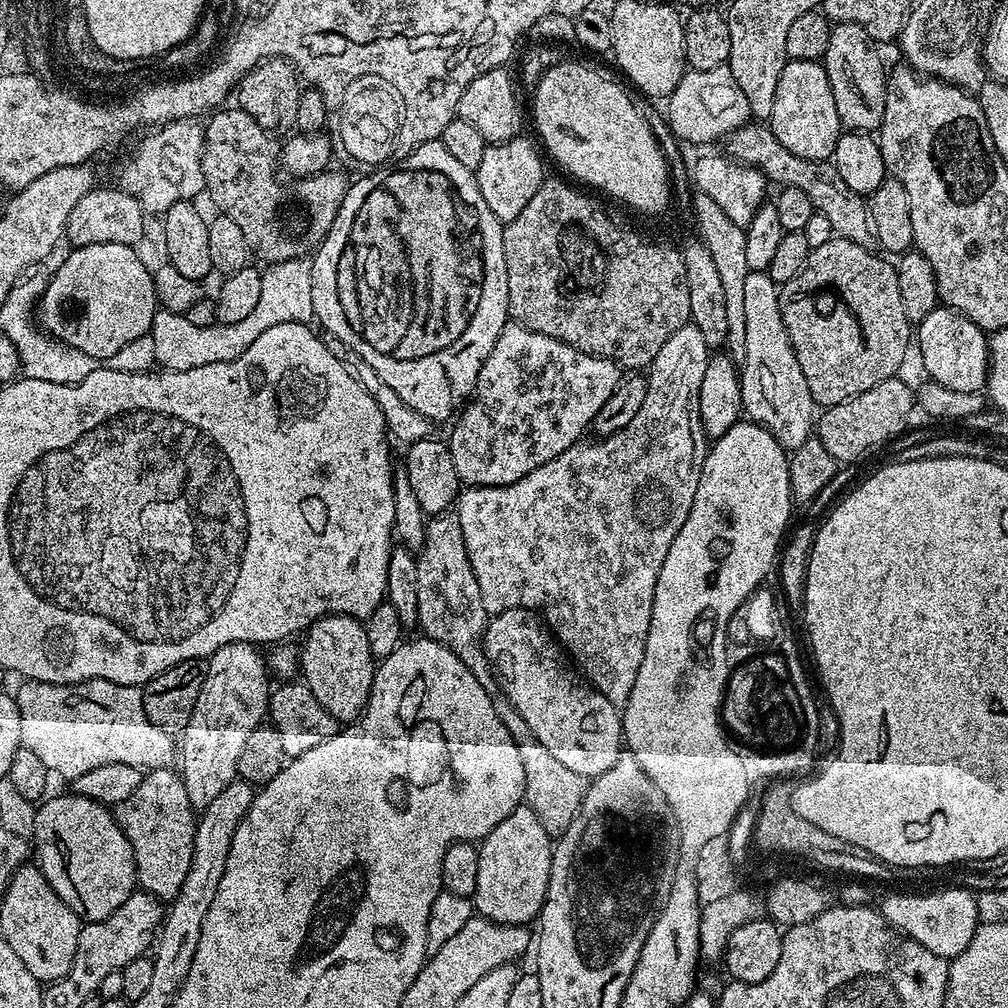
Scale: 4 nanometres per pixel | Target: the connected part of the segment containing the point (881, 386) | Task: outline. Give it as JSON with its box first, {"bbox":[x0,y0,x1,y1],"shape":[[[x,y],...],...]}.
{"bbox":[818,378,914,465],"shape":[[[893,378],[878,382],[878,386],[874,386],[868,392],[858,394],[841,404],[836,404],[833,408],[824,408],[819,413],[818,438],[822,442],[822,446],[826,446],[826,450],[830,450],[830,454],[834,454],[834,458],[841,465],[848,464],[851,460],[862,459],[867,452],[882,447],[884,443],[885,447],[909,427],[908,419],[912,416],[912,408],[914,412],[914,388],[900,379]]]}

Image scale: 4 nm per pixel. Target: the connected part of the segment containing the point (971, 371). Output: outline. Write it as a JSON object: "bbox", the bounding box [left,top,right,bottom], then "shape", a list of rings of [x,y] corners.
{"bbox":[914,306,988,392],"shape":[[[937,306],[914,328],[914,344],[920,347],[920,360],[934,384],[950,386],[950,390],[980,392],[988,382],[988,342],[983,328],[952,308]]]}

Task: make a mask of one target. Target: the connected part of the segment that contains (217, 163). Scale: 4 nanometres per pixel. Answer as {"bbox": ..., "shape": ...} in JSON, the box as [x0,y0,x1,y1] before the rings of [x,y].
{"bbox":[202,106,350,264],"shape":[[[238,106],[221,107],[219,110],[211,113],[210,119],[212,121],[206,124],[206,139],[204,141],[204,153],[202,154],[202,178],[204,179],[204,192],[206,196],[212,199],[212,204],[216,207],[215,211],[219,215],[230,218],[233,222],[242,229],[242,235],[246,238],[248,248],[257,257],[261,256],[264,262],[268,264],[277,264],[278,262],[286,262],[287,260],[298,260],[307,257],[309,253],[320,247],[320,243],[326,238],[326,234],[330,230],[330,226],[334,222],[334,218],[338,214],[338,210],[344,201],[344,195],[348,193],[348,186],[350,183],[349,177],[346,178],[340,172],[332,172],[333,170],[325,170],[317,172],[314,176],[301,176],[299,178],[283,178],[279,180],[276,177],[278,173],[278,165],[280,162],[280,148],[275,144],[273,133],[266,131],[262,126],[258,126],[258,122],[250,114],[246,114]]]}

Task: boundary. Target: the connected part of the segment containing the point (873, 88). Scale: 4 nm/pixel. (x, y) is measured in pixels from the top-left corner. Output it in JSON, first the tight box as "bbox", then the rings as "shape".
{"bbox":[822,24,889,133],"shape":[[[832,24],[830,46],[822,61],[826,78],[830,78],[830,90],[834,90],[834,107],[845,129],[854,132],[875,133],[886,110],[889,73],[884,72],[884,60],[877,45],[868,37],[866,30],[857,24]]]}

